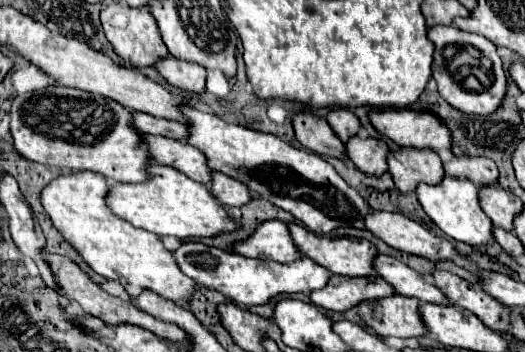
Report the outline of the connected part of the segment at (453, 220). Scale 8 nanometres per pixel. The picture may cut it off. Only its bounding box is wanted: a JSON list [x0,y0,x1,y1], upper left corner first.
[417,177,493,247]

